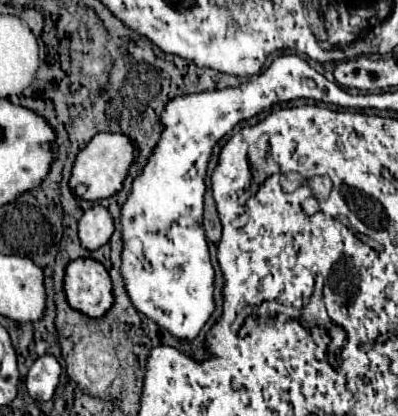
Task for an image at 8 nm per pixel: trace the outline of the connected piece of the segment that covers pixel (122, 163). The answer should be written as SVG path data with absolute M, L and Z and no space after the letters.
M100 133L78 153L78 159L72 169L70 187L76 193L76 197L86 199L86 201L112 197L114 193L122 189L122 183L128 177L128 169L134 161L136 161L136 143L132 143L128 135Z

